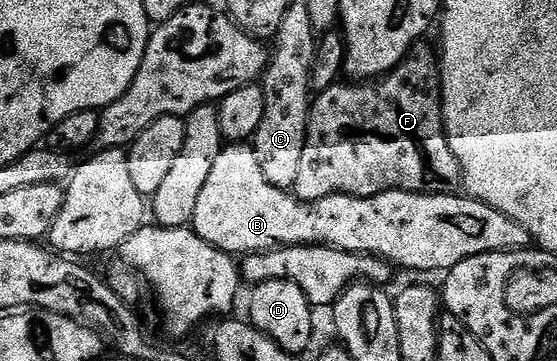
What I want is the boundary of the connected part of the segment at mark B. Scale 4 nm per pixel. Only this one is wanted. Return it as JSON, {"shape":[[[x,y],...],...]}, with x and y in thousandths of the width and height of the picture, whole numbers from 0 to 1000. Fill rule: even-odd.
{"shape":[[[451,402],[402,404],[368,499],[368,524],[361,524],[346,637],[370,673],[417,712],[458,706],[463,695],[488,695],[494,684],[596,684],[636,706],[671,706],[731,751],[790,756],[808,751],[842,712],[887,695],[944,695],[957,673],[943,623],[928,623],[928,612],[907,601],[907,590],[874,562],[824,535],[770,540],[758,529],[693,529],[668,551],[639,540],[592,540],[567,562],[544,562],[522,529],[506,529],[476,501],[476,479],[469,479],[461,424]]]}

